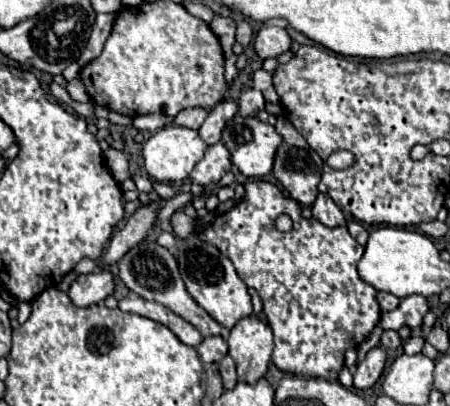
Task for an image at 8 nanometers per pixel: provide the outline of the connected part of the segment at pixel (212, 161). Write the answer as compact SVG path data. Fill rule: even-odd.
M217 142L205 150L205 158L193 168L191 182L215 184L227 170L231 170L231 152L223 142Z

